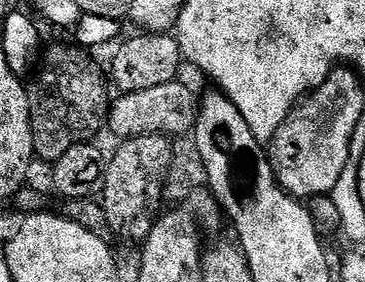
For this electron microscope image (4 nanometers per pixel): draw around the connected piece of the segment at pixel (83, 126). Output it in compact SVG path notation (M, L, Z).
M68 45L48 46L34 79L28 84L35 157L48 165L58 162L73 146L94 140L110 114L111 95L107 93L106 78L95 66L86 65L88 54L84 50Z

